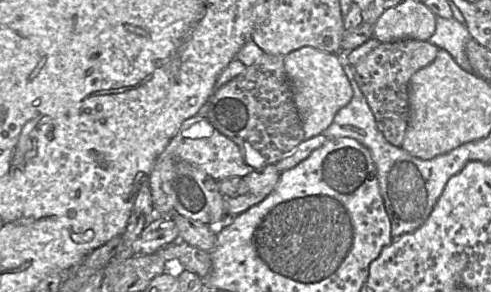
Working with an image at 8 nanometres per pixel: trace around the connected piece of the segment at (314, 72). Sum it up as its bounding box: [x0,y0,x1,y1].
[283,46,353,140]

